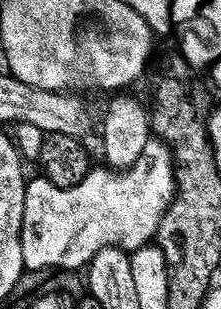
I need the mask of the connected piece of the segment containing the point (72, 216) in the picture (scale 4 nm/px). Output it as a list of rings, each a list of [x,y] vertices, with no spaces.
[[[153,136],[143,146],[143,151],[135,160],[135,164],[123,171],[112,171],[110,167],[102,167],[90,167],[87,176],[79,184],[71,186],[51,184],[49,178],[44,176],[28,179],[21,224],[21,252],[26,271],[43,268],[82,269],[104,247],[119,247],[123,251],[132,252],[148,245],[154,239],[158,222],[176,193],[176,169],[169,146]]]

